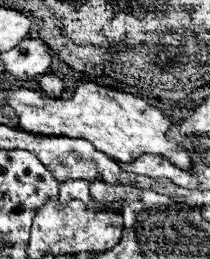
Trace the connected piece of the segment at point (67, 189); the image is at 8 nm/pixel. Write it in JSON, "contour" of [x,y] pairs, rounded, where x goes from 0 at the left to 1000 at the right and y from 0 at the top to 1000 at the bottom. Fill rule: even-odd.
{"contour":[[[314,695],[314,703],[295,703],[276,764],[286,764],[295,788],[333,780],[343,764],[371,764],[400,788],[419,788],[419,803],[476,811],[476,788],[438,788],[438,757],[419,749],[419,703],[410,695]]]}

